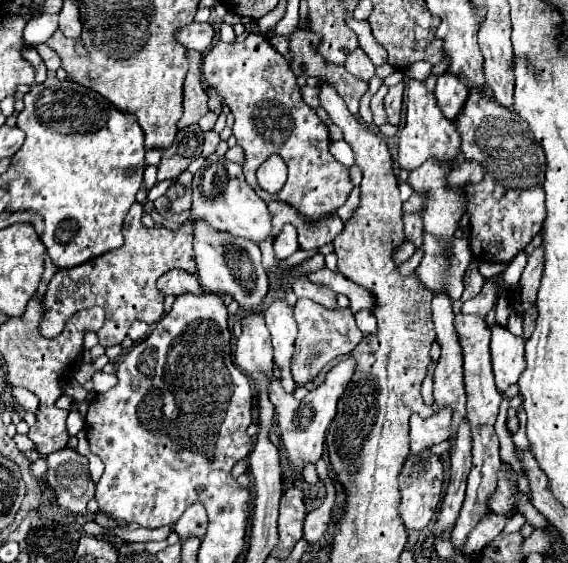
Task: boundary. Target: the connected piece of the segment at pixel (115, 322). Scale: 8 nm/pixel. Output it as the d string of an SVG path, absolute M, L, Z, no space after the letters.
M133 204L123 222L125 244L117 250L105 252L87 264L79 264L75 268L59 270L49 282L45 302L45 318L41 322L41 334L45 338L55 338L65 326L67 318L83 308L101 306L105 310L105 324L97 332L99 344L103 348L121 344L127 336L129 326L135 320L143 320L147 324L155 324L163 316L163 294L157 288L157 278L171 268L195 270L193 246L191 246L191 222L185 222L177 232L169 232L163 228L145 228L141 224L143 206Z

